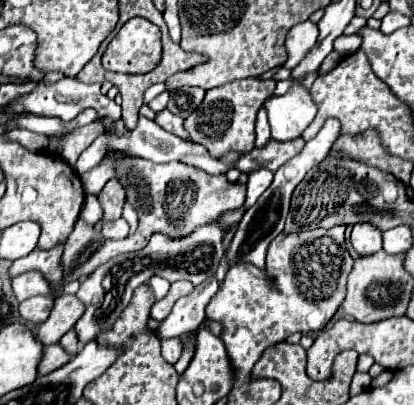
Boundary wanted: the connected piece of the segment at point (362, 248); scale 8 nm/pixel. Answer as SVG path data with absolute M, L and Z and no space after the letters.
M369 222L365 224L359 224L359 226L353 226L353 232L351 232L351 244L353 248L361 254L361 256L367 256L367 254L375 254L381 250L381 242L383 242L383 232L381 230L375 230L375 226L371 226Z

